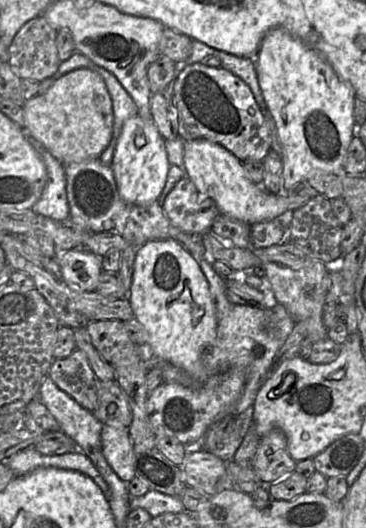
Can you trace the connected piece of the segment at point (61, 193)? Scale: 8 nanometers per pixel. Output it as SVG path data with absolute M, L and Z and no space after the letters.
M27 134L27 140L41 157L48 174L42 195L31 210L57 221L69 218L65 165L54 158L39 141L29 134Z

